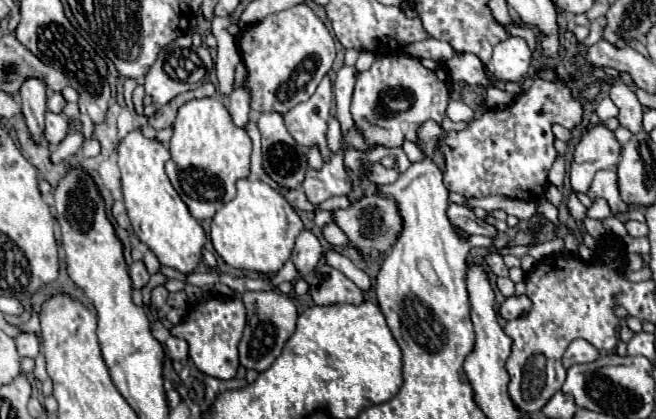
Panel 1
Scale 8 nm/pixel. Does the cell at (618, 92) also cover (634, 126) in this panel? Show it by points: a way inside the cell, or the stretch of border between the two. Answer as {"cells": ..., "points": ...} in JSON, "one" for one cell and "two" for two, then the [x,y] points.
{"cells":"one","points":[[624,108]]}

